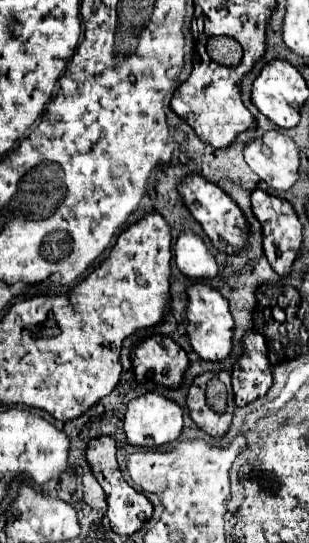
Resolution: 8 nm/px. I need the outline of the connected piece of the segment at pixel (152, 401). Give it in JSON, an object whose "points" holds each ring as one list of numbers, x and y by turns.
{"points":[[143,394,129,402,123,428,125,428,125,440,129,446,161,448,179,438,183,430,183,410,175,402,163,398,161,394]]}

